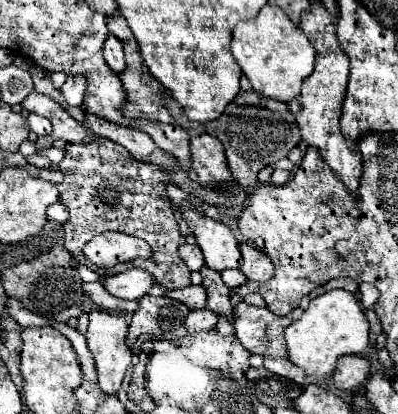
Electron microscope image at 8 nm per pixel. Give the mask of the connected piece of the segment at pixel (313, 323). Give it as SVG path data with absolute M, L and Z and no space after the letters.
M333 289L311 299L303 317L285 329L289 361L301 367L309 377L317 379L331 377L337 357L363 353L367 349L367 337L369 323L365 319L361 303L353 293L343 289Z

